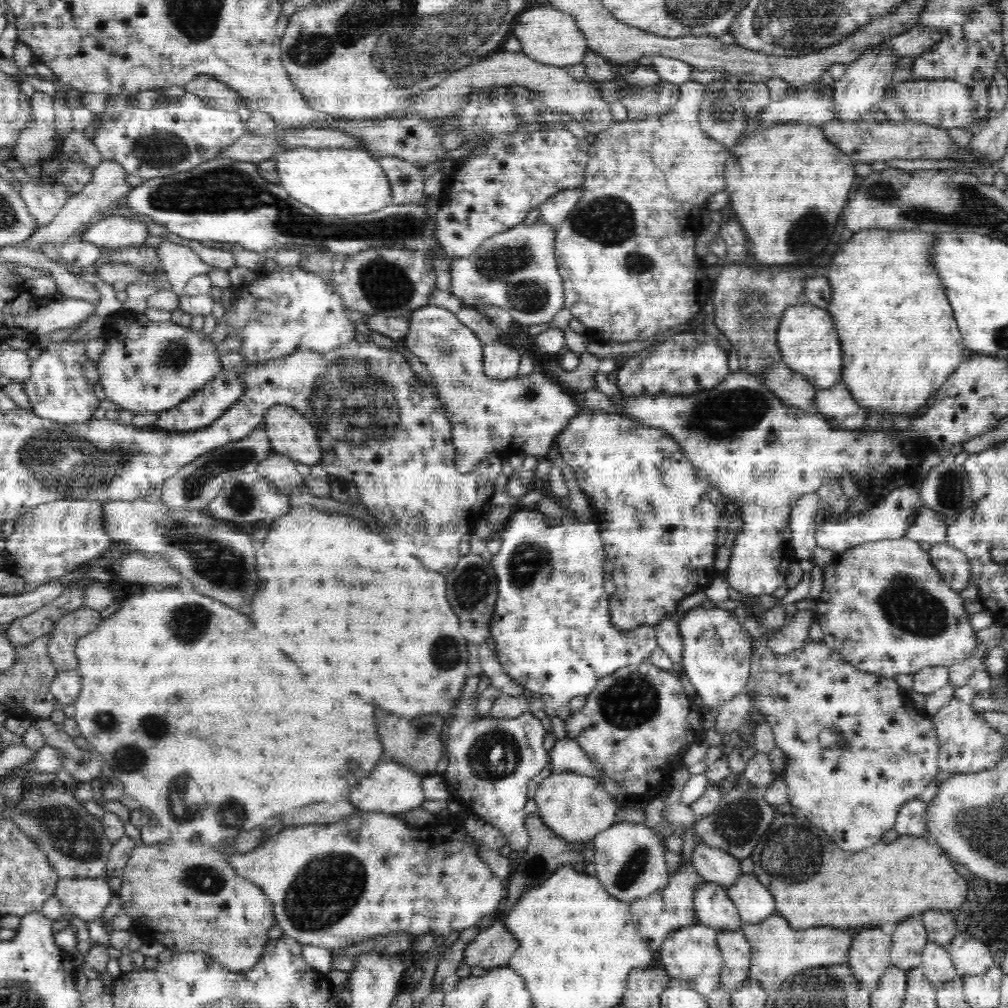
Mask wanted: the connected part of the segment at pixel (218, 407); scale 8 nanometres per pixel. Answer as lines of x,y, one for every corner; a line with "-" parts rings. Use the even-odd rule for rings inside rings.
224,369
221,373
216,374
210,382
201,386
196,394
190,398
185,398
178,406
170,410
163,410
158,413
158,420
154,427
169,433
190,433
210,426
212,422
218,420
226,410
230,410
240,400
242,388
244,388
242,374
236,373
234,370

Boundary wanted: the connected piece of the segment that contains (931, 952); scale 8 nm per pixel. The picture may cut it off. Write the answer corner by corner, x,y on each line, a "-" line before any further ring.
928,943
921,954
920,968
933,985
939,987
957,976
950,954
944,946

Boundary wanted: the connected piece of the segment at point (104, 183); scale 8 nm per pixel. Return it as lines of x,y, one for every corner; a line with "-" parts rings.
102,160
92,171
92,180
78,194
72,195
69,201
60,209
60,212
46,226
38,226
35,232
27,238
24,244
31,250
40,251
42,244
54,244
59,248
64,242
75,240
72,236
82,224
92,222
92,218
98,212
108,210
114,202
123,198
131,188
126,182
127,172
122,168
121,164
113,160

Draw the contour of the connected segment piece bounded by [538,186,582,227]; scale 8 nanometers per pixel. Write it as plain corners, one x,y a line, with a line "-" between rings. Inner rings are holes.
576,186
576,188
568,188
550,196
544,204
538,206
539,220
557,227
576,208
581,194
581,186

